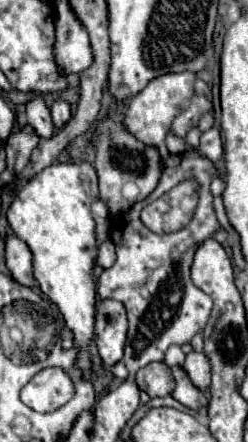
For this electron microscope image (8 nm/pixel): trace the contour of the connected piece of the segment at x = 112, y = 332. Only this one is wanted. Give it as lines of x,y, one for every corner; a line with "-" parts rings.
103,299
97,303
95,337
105,367
113,367
123,359
123,347
127,339
127,315
125,307
119,301

